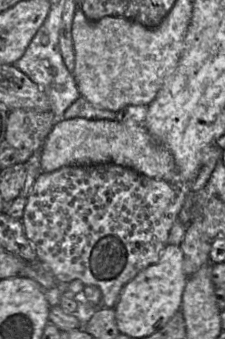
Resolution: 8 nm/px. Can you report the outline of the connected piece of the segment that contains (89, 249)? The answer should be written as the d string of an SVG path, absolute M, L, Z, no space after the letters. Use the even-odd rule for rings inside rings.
M114 163L70 165L40 173L27 198L21 221L38 260L48 266L59 282L80 280L85 286L97 286L102 293L101 308L114 308L123 287L140 271L159 261L187 192L190 184L182 182L181 186L173 186Z

